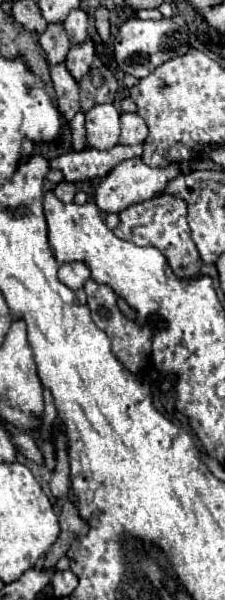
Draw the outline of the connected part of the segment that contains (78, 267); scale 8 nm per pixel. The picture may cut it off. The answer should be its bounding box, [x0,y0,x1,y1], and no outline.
[59,263,91,291]

